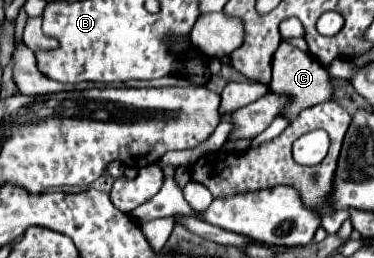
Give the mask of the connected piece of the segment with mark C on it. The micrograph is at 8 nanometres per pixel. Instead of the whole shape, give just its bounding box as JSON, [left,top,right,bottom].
[270,41,332,119]

